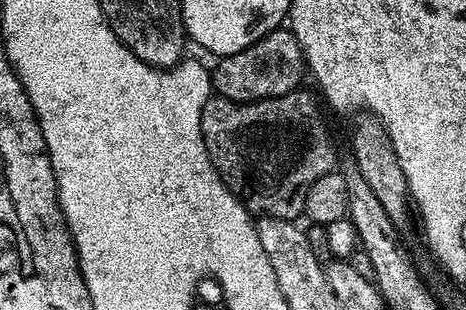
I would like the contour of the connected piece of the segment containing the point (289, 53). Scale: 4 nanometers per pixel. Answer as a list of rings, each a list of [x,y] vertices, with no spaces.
[[[279,28],[270,34],[265,34],[256,44],[244,48],[235,54],[228,54],[217,59],[218,67],[212,70],[212,86],[221,97],[233,102],[259,102],[265,98],[284,96],[288,92],[299,89],[303,85],[302,74],[307,73],[306,58],[302,54],[296,36],[289,28]]]

